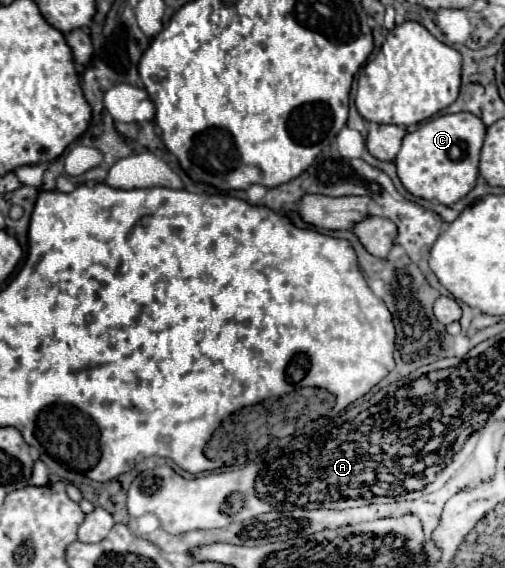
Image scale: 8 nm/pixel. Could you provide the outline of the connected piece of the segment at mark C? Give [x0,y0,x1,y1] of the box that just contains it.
[394,113,486,205]

